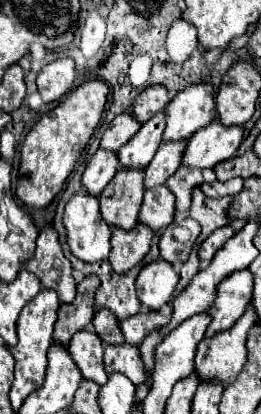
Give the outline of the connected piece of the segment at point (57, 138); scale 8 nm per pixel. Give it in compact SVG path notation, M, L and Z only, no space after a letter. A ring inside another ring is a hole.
M86 81L62 99L52 111L40 117L40 121L26 135L20 155L16 197L28 207L46 207L62 189L66 177L72 173L82 149L90 141L98 127L108 97L108 85L104 81Z

